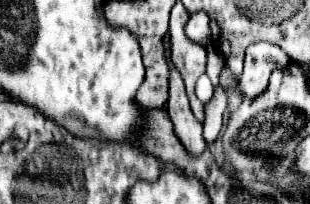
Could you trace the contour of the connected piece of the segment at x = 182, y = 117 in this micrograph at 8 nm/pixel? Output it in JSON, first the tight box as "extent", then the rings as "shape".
{"extent":[164,36,204,154],"shape":[[[168,36],[164,40],[166,44],[166,56],[168,64],[172,70],[172,80],[170,80],[170,100],[168,100],[168,114],[174,124],[174,132],[180,141],[192,154],[204,152],[204,138],[202,138],[202,124],[192,116],[186,92],[184,92],[184,82],[180,80],[180,74],[174,70],[174,64],[170,62],[170,42]]]}

